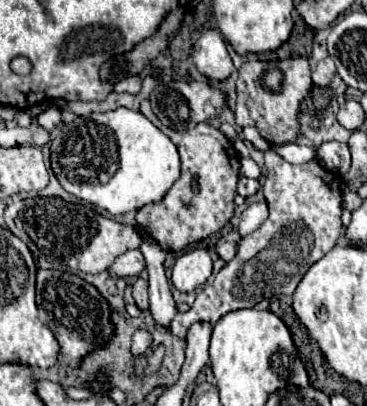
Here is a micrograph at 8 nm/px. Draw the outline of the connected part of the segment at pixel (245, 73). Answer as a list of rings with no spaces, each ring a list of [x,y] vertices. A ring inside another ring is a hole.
[[[287,58],[287,60],[251,60],[239,68],[237,78],[237,124],[255,126],[259,134],[271,144],[287,144],[297,136],[297,112],[301,102],[311,90],[311,70],[307,58]]]

